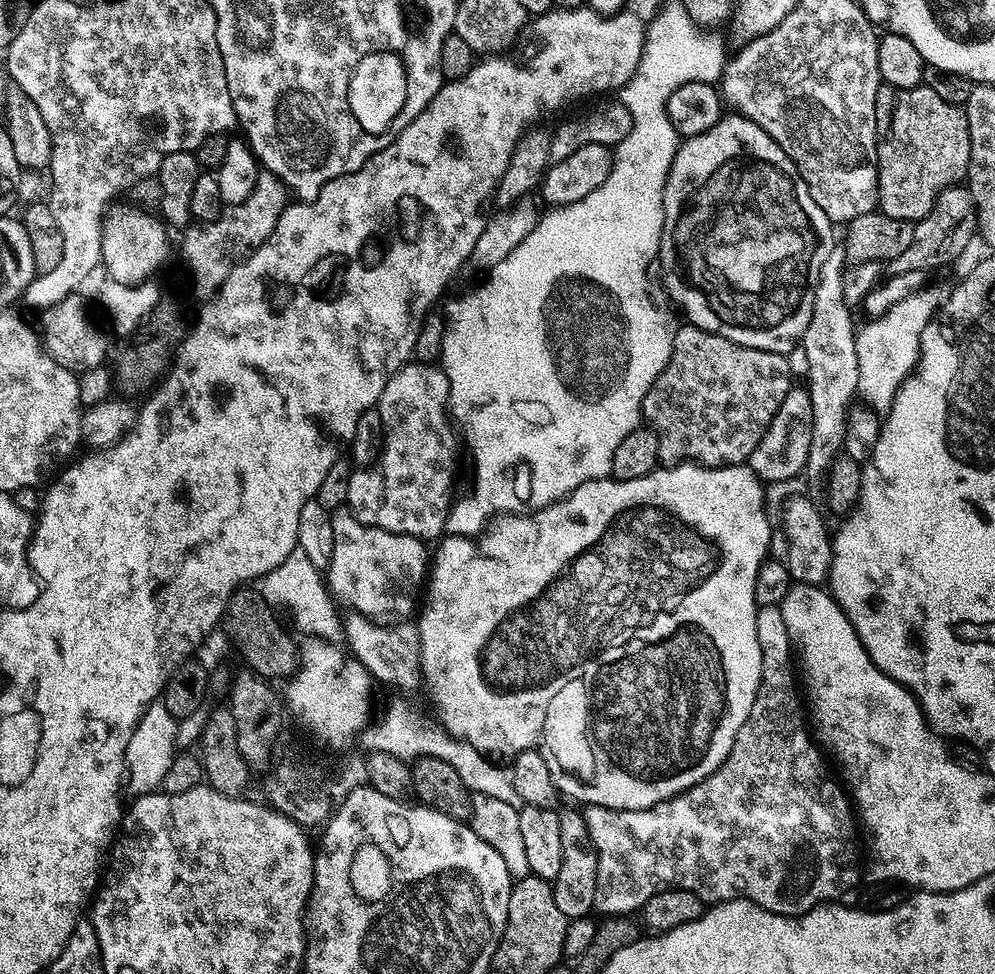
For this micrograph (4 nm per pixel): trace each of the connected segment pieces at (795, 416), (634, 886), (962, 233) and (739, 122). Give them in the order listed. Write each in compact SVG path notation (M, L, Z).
M793 386L782 406L778 406L776 417L770 422L766 434L754 446L750 458L746 461L753 474L765 485L780 484L783 480L792 480L801 475L806 466L806 457L810 454L810 437L814 434L814 406L807 387Z
M757 607L756 629L758 630L758 648L762 650L762 674L760 675L758 694L754 698L754 706L750 706L750 714L746 718L746 722L742 722L742 730L738 730L738 738L734 738L734 746L730 750L726 762L722 762L722 766L718 766L718 770L714 770L714 774L710 774L693 788L688 788L674 798L664 800L652 808L621 812L619 808L590 804L583 809L586 824L598 854L598 890L594 898L594 909L597 913L604 912L600 914L605 917L632 914L635 908L636 911L643 909L646 901L654 898L654 894L667 888L681 888L682 890L690 890L708 906L723 904L725 900L741 899L754 902L779 916L801 916L804 912L809 912L811 908L816 908L820 904L839 901L843 897L840 896L843 892L848 892L855 886L860 872L856 869L856 828L858 832L858 824L854 819L854 808L845 789L839 783L837 783L838 785L831 784L824 777L825 757L806 723L802 696L798 691L798 676L794 671L794 653L790 634L786 634L786 621L782 618L780 607Z
M953 186L942 190L942 194L938 194L930 214L926 214L926 218L915 221L915 225L914 242L910 242L910 247L902 254L898 254L898 258L894 258L890 262L892 272L919 272L927 274L931 268L946 267L951 260L958 259L967 250L968 243L972 239L975 241L978 236L976 231L976 206L970 190L967 186Z
M724 114L717 124L710 126L710 130L687 137L676 150L676 157L670 166L668 181L664 187L664 225L658 253L658 268L660 264L660 272L664 275L664 284L668 287L666 292L671 303L684 311L683 319L687 323L718 334L730 342L738 342L742 346L787 354L803 341L804 331L810 322L816 274L822 262L826 262L826 258L838 244L838 236L836 238L832 231L834 231L832 221L826 218L826 214L822 214L822 206L818 206L818 202L810 198L810 190L802 174L798 174L794 162L784 153L782 146L778 146L778 142L774 142L774 138L770 138L770 134L766 134L766 130L762 130L754 121L747 120L739 114Z

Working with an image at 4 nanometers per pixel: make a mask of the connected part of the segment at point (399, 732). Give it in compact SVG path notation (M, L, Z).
M396 694L396 697L385 706L380 720L373 719L365 727L362 739L364 739L366 749L393 755L394 758L405 762L415 761L421 756L442 758L442 762L450 762L450 766L454 766L454 770L458 770L458 778L462 778L469 793L490 794L490 798L498 798L515 808L521 807L518 790L514 790L512 773L507 767L499 768L496 765L499 763L495 759L485 756L483 752L470 746L467 740L460 740L457 736L450 735L439 723L431 724L430 721L424 720L423 714L415 712L400 696L403 695Z

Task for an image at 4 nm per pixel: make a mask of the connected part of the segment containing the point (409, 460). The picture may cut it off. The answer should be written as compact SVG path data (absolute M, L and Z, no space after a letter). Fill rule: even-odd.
M409 362L388 379L378 401L384 427L384 444L380 448L380 459L372 470L376 472L356 470L350 478L346 508L355 520L366 526L406 534L425 542L435 541L441 535L439 532L445 531L448 509L454 503L452 479L456 476L456 440L458 444L447 407L448 379L443 367Z

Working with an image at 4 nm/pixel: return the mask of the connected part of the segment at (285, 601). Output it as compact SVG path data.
M296 547L293 552L286 554L286 559L278 562L278 566L274 566L274 570L270 570L265 576L261 576L258 581L258 591L269 604L284 608L289 608L292 611L292 616L296 619L296 624L305 633L308 638L332 638L336 632L339 633L342 628L342 616L336 613L338 609L337 601L334 599L331 592L328 591L328 586L325 577L322 575L321 569L314 566L314 562L310 562L310 558L306 558L306 550Z

